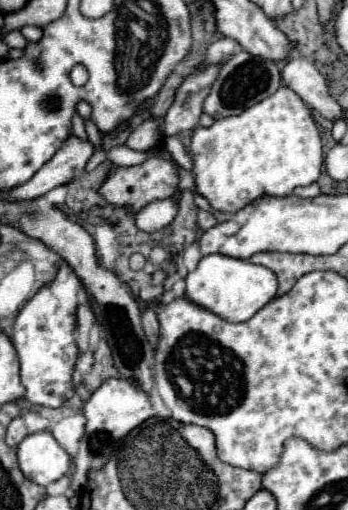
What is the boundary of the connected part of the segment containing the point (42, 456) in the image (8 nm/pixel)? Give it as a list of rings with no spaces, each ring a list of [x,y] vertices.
[[[49,431],[27,435],[17,447],[17,457],[23,475],[43,487],[61,479],[71,465],[67,451]]]

